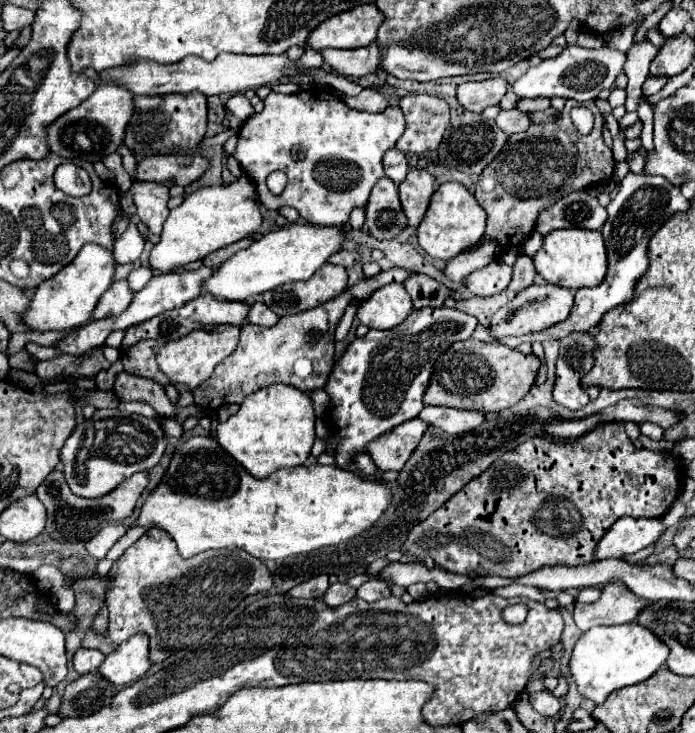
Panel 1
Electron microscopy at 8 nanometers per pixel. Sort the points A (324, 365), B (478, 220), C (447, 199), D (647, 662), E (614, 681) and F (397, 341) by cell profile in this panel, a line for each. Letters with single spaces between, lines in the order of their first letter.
A
B C
D E
F

